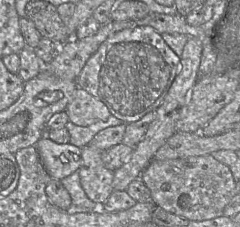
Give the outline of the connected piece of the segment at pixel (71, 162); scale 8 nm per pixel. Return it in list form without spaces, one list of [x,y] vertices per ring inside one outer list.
[[[44,135],[36,144],[40,159],[53,179],[62,180],[79,170],[82,148],[71,143],[58,144]]]

